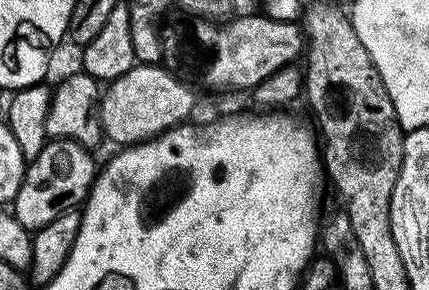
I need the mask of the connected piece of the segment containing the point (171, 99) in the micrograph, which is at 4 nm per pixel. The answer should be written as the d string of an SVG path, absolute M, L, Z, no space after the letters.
M134 64L123 76L104 87L99 98L101 133L106 139L118 142L118 147L135 146L172 130L186 121L197 98L194 87L180 79L164 65L142 66Z

